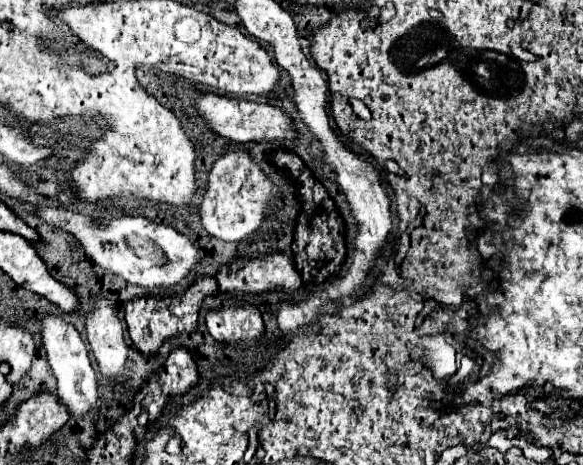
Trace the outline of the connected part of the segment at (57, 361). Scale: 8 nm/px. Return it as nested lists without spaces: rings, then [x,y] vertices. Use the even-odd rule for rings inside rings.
[[[42,315],[40,327],[42,327],[42,343],[46,347],[50,367],[54,371],[54,377],[58,379],[58,403],[62,403],[62,407],[66,407],[72,417],[82,419],[86,413],[92,413],[98,403],[98,379],[90,365],[86,345],[80,333],[76,331],[76,327],[66,323],[64,319]]]

